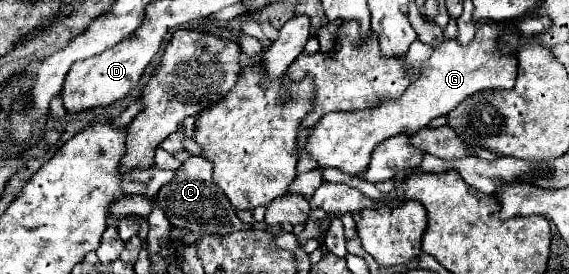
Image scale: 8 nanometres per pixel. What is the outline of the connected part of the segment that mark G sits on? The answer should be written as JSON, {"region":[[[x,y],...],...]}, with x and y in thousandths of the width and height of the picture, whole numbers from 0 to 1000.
{"region":[[[847,80],[837,109],[837,131],[826,161],[812,168],[801,146],[784,146],[770,175],[742,161],[731,146],[714,190],[714,234],[724,234],[742,255],[742,277],[728,292],[707,343],[699,372],[671,372],[657,401],[633,409],[580,409],[555,460],[541,467],[541,504],[534,555],[559,591],[559,620],[594,613],[605,635],[629,642],[650,599],[650,569],[657,540],[703,489],[703,482],[731,482],[759,431],[780,423],[794,409],[808,372],[840,328],[858,321],[896,321],[907,299],[907,204],[879,175],[875,139],[882,124],[886,80]]]}

